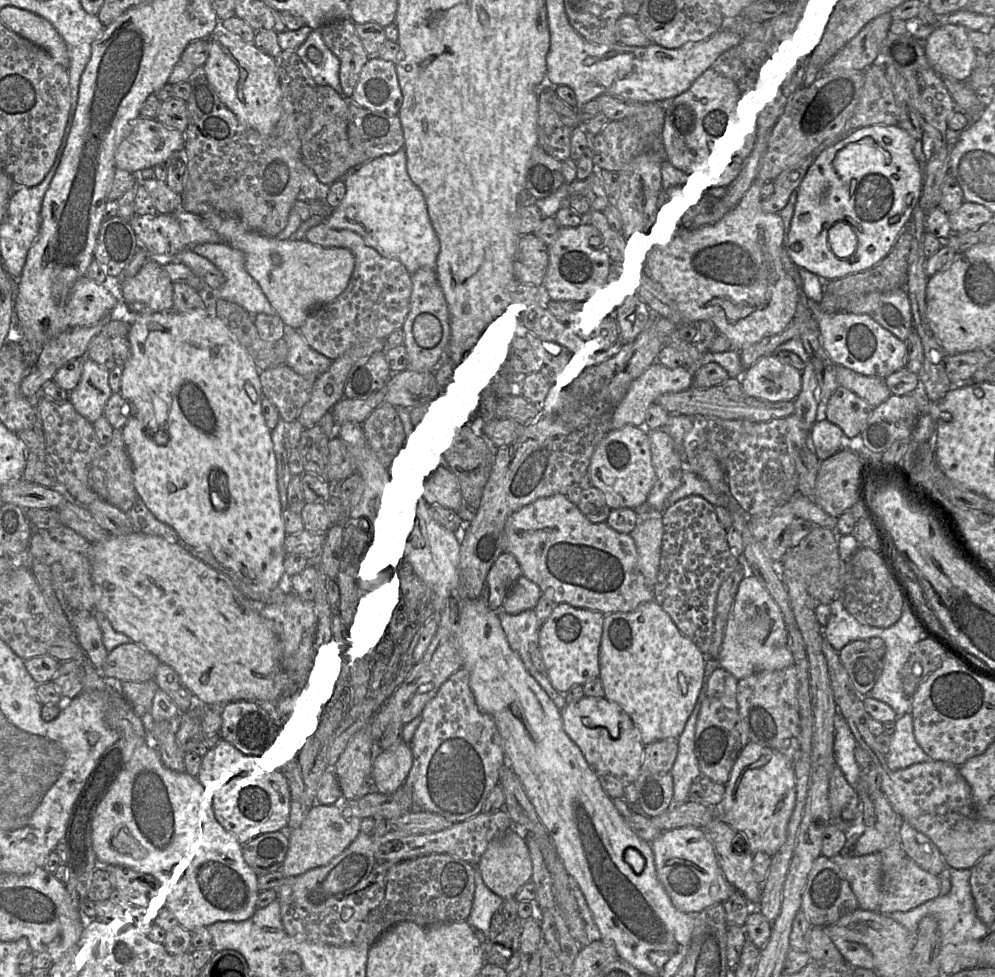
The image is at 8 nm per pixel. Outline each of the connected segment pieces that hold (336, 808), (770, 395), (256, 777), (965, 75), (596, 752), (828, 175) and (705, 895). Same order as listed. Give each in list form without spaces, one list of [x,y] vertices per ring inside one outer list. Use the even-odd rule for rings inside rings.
[[[338,800],[334,804],[312,804],[301,825],[287,832],[288,849],[280,868],[285,877],[301,875],[308,870],[327,865],[333,858],[341,854],[360,832],[361,819],[352,815],[345,808],[345,801]]]
[[[776,354],[762,356],[736,378],[746,395],[770,402],[794,401],[802,388],[802,372]]]
[[[224,740],[215,749],[210,749],[202,760],[202,784],[212,796],[214,817],[240,844],[262,833],[286,830],[289,816],[287,784],[273,760],[249,757]]]
[[[942,22],[926,38],[923,43],[926,58],[932,68],[940,76],[951,76],[958,81],[966,81],[974,70],[976,50],[969,37],[968,29],[962,25]]]
[[[584,696],[560,710],[564,731],[579,747],[589,766],[609,773],[624,784],[633,783],[641,769],[644,744],[629,715],[614,702],[603,697]]]
[[[872,125],[855,129],[823,149],[813,160],[796,192],[786,249],[795,265],[815,273],[824,282],[867,270],[891,251],[922,193],[924,173],[913,154],[911,136],[897,125]],[[839,221],[849,223],[857,235],[857,249],[849,258],[838,258],[829,247],[828,231]]]
[[[670,829],[663,831],[649,844],[654,855],[657,877],[678,910],[698,914],[715,903],[724,903],[737,891],[725,878],[717,862],[713,845],[703,829]]]

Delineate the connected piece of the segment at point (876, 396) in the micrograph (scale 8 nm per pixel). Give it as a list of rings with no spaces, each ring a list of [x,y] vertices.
[[[837,365],[837,380],[840,386],[854,392],[873,408],[891,395],[883,378],[863,375],[841,365]]]

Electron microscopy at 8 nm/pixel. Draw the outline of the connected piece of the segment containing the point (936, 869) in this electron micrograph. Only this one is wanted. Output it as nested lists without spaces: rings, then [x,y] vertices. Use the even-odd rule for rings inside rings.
[[[902,820],[900,839],[906,855],[923,870],[937,875],[946,869],[946,862],[933,841]]]

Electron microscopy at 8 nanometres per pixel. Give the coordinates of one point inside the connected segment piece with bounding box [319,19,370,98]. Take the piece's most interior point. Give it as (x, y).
(340, 36)

